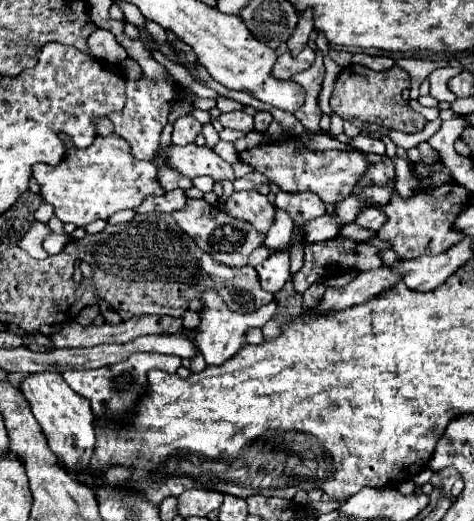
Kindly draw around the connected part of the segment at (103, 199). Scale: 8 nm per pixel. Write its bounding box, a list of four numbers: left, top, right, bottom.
[32,133,164,227]

